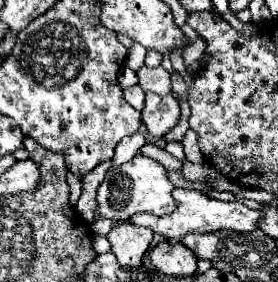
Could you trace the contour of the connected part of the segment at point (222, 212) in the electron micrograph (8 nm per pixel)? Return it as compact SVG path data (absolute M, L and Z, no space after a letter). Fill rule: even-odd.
M174 189L174 201L176 201L176 209L164 217L156 217L152 213L136 213L128 221L138 227L148 227L154 233L160 233L168 239L180 241L188 233L210 233L210 231L222 231L222 229L248 233L256 229L256 223L260 219L260 211L248 209L240 201L218 201L194 189Z

